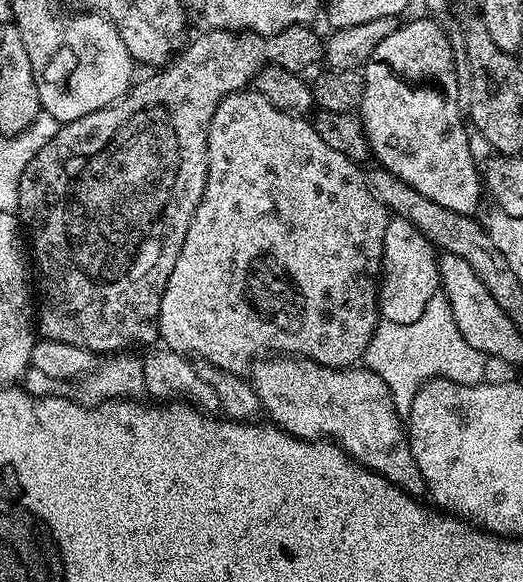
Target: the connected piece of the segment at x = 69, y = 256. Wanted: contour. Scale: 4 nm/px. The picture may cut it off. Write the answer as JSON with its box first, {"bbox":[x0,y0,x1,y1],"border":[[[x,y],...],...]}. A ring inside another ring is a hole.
{"bbox":[18,25,324,353],"border":[[[308,25],[287,27],[273,35],[253,35],[219,29],[204,29],[196,40],[189,42],[167,65],[153,70],[144,80],[129,87],[123,99],[115,99],[97,111],[86,113],[74,121],[63,124],[55,135],[30,161],[30,165],[22,173],[20,182],[20,205],[18,216],[26,228],[30,240],[30,251],[36,254],[36,267],[40,270],[40,291],[38,287],[38,331],[43,338],[50,341],[62,341],[66,345],[78,345],[93,353],[120,353],[132,349],[135,343],[157,342],[160,326],[156,318],[162,305],[162,293],[166,289],[166,281],[170,281],[170,273],[174,273],[174,261],[178,261],[178,253],[182,253],[182,245],[186,241],[186,233],[190,229],[190,221],[200,204],[200,198],[206,187],[208,172],[208,134],[210,121],[214,117],[214,109],[230,93],[243,91],[255,80],[262,65],[285,67],[288,71],[303,72],[303,67],[311,63],[320,63],[324,54],[321,36],[312,32]]]}

